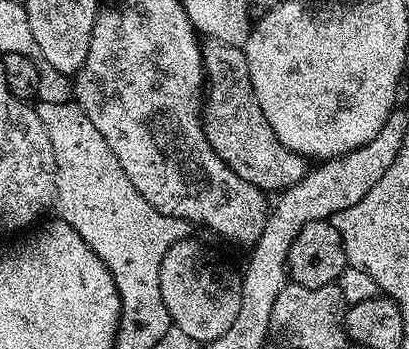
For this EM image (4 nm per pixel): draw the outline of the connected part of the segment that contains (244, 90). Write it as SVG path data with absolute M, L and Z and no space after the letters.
M208 42L203 47L203 70L205 102L201 107L201 118L209 145L232 171L265 193L281 193L286 187L297 185L297 181L307 175L308 160L281 145L277 133L273 133L269 121L265 121L265 113L261 113L249 81L249 65L243 49Z

